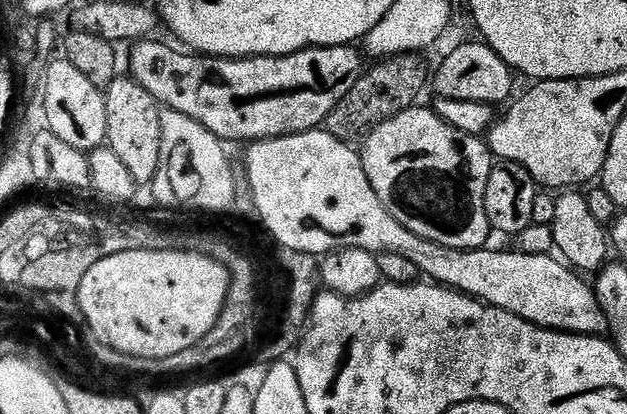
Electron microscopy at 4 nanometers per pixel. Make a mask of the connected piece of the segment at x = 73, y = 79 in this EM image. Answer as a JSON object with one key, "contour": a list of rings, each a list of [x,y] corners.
{"contour":[[[65,58],[53,59],[45,70],[44,104],[47,107],[51,132],[77,150],[89,152],[105,145],[107,136],[107,104],[103,89],[92,84],[80,68]]]}

